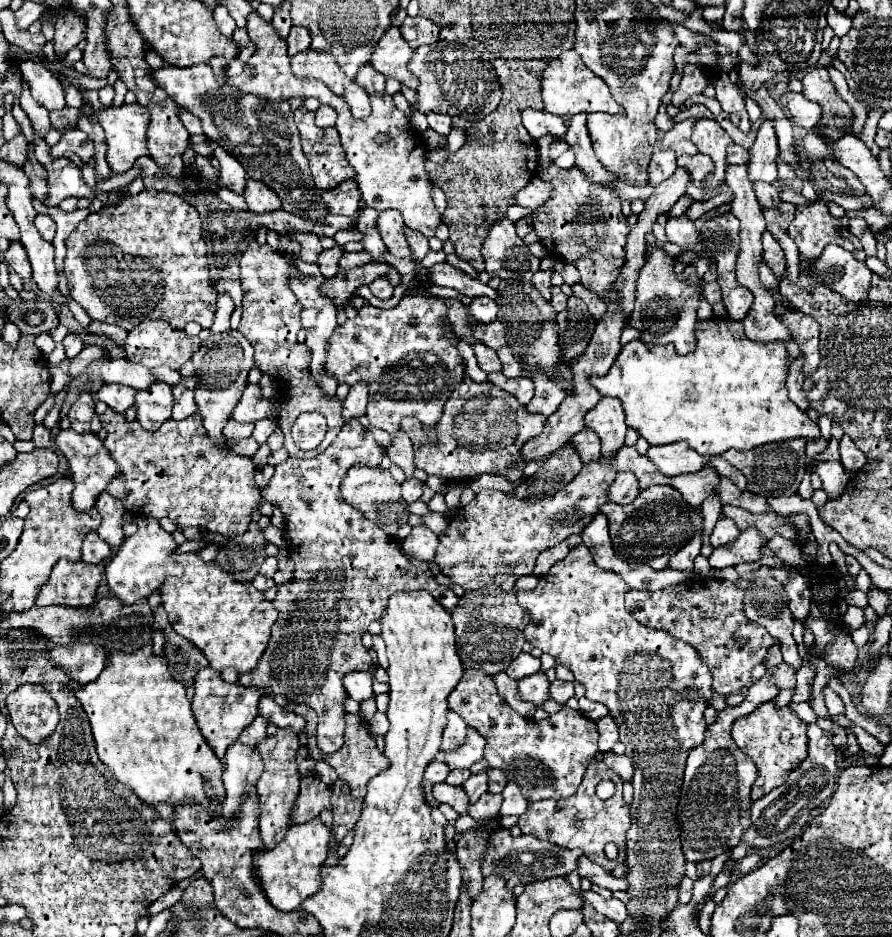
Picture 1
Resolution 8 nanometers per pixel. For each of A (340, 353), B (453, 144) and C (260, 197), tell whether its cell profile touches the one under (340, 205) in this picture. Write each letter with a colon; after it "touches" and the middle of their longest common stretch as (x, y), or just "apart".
A: apart
B: apart
C: apart

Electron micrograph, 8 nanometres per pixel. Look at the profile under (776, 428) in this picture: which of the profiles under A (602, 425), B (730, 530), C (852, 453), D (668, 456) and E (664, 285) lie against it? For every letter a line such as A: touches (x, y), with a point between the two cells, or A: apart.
A: touches (622, 404)
B: apart
C: apart
D: touches (684, 442)
E: touches (673, 344)

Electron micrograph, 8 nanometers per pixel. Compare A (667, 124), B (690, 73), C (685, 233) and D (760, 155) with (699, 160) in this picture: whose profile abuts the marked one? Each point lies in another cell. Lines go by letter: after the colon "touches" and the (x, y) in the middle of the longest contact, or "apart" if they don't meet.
A: apart
B: apart
C: apart
D: apart

